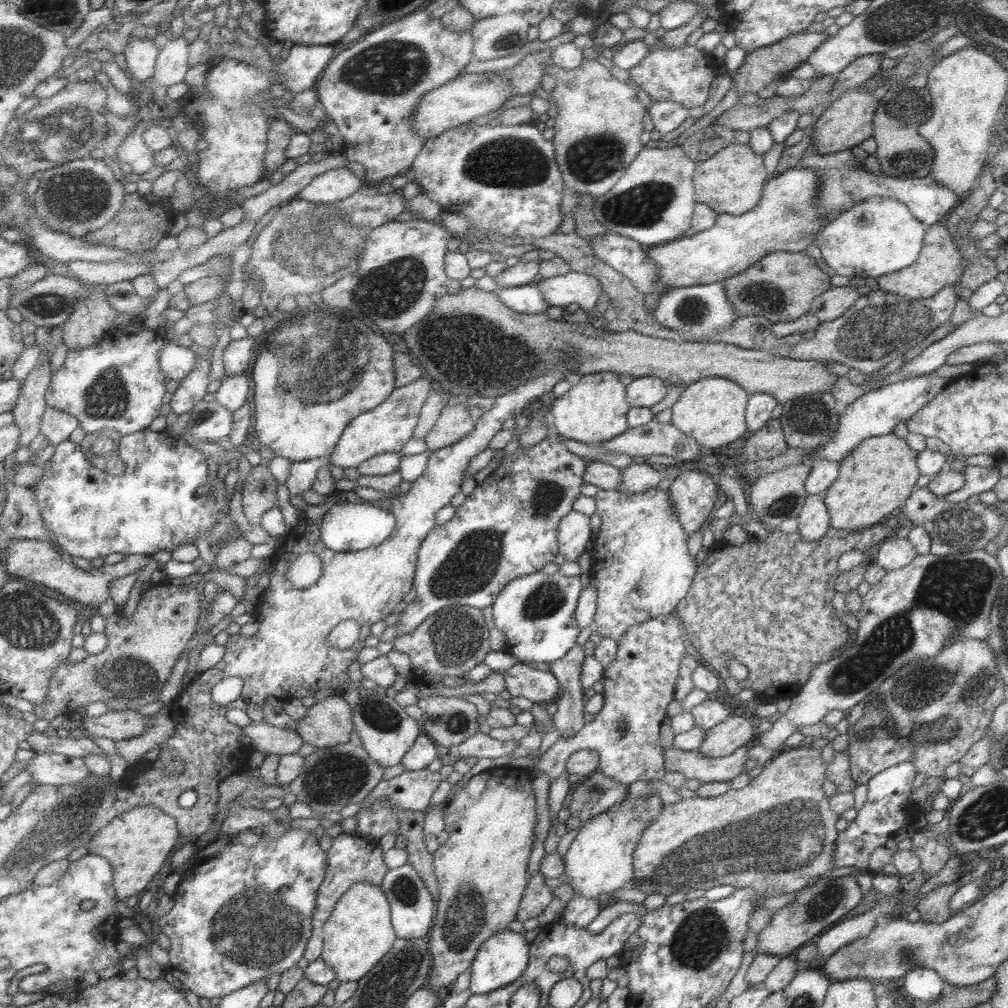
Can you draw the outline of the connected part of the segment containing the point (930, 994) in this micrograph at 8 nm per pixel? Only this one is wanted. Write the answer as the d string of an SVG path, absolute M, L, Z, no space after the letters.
M927 967L910 968L901 977L896 986L900 992L911 1001L937 1000L944 980L933 969Z

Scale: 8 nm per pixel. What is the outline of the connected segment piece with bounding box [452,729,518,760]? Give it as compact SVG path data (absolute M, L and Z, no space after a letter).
M482 729L453 748L452 755L463 759L474 757L477 760L482 758L510 757L517 746L517 741L499 741L493 739L487 736L485 729Z

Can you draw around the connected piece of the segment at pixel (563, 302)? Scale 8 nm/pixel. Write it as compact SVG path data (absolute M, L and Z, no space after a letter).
M579 272L542 279L536 284L547 307L565 308L569 304L579 306L579 311L590 312L601 296L601 284L597 279Z

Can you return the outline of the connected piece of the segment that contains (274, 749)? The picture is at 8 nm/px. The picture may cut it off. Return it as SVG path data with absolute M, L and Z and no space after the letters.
M265 722L244 726L241 728L241 735L250 739L255 751L265 753L266 756L274 754L281 757L285 754L294 754L304 744L295 731L287 732Z

